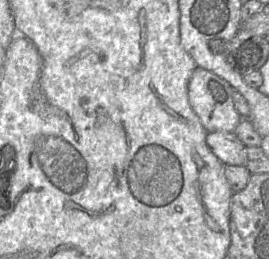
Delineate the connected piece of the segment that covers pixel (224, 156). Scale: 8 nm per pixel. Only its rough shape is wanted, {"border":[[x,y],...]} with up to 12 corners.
{"border":[[229,132],[207,133],[224,165],[245,166],[246,147]]}

